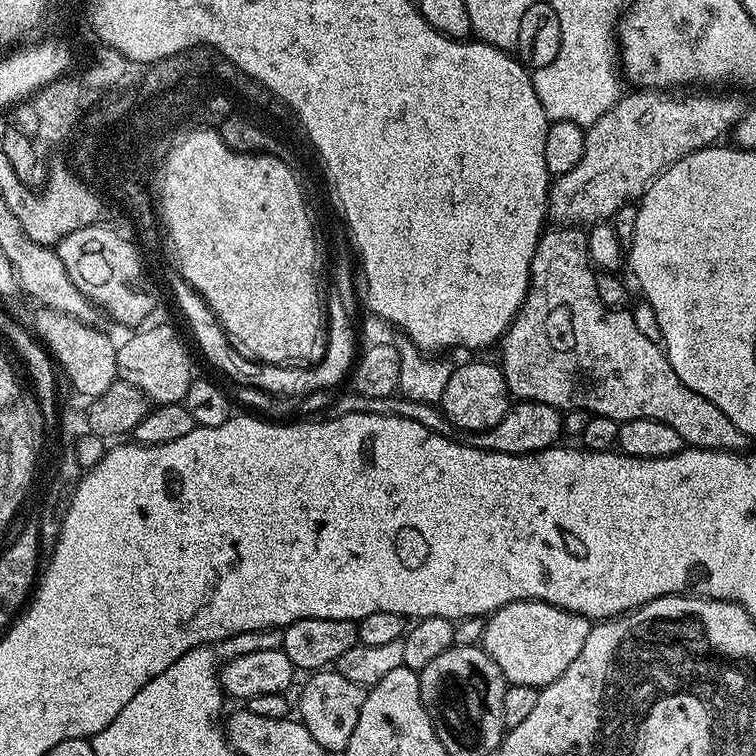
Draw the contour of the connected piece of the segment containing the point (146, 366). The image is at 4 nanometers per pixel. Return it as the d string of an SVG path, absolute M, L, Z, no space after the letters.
M156 324L153 328L141 327L128 341L116 350L116 375L130 386L142 390L153 405L179 404L186 390L190 390L194 373L188 348L180 336L168 324Z

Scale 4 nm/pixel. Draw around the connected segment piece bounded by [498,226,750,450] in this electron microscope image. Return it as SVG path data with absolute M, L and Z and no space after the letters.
M556 226L551 230L545 231L536 245L528 275L528 293L498 344L498 367L506 378L509 393L520 400L542 402L561 410L584 408L593 416L621 422L639 416L666 422L666 426L678 430L685 445L694 448L747 449L749 436L738 430L714 402L687 388L682 378L674 374L663 347L650 341L635 326L631 311L620 312L624 310L600 301L596 293L597 273L588 255L587 235L576 226Z

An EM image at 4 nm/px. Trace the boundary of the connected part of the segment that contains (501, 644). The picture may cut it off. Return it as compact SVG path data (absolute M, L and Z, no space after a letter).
M519 600L513 604L502 606L498 611L487 617L488 625L484 628L484 641L482 647L485 654L498 666L508 684L521 684L531 688L545 688L547 684L553 684L562 674L566 674L566 666L578 658L582 645L586 643L586 634L590 634L593 621L587 616L579 616L573 612L567 612L553 604L547 604L541 600Z

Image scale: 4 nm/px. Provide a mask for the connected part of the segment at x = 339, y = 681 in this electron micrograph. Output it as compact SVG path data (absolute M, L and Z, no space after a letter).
M316 670L304 684L300 692L301 724L314 734L314 742L322 746L325 753L343 753L346 742L350 742L350 734L354 734L354 726L358 726L358 714L362 714L362 702L366 695L365 689L353 682L351 676L345 676L339 670Z

